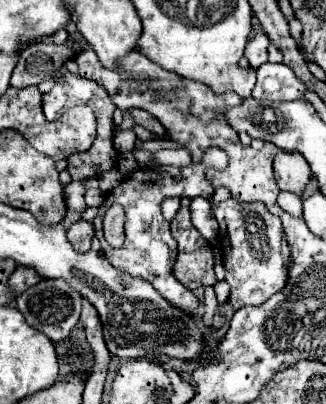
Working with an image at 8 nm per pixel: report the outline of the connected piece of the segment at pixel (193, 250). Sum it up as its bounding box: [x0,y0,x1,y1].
[172,208,214,290]

